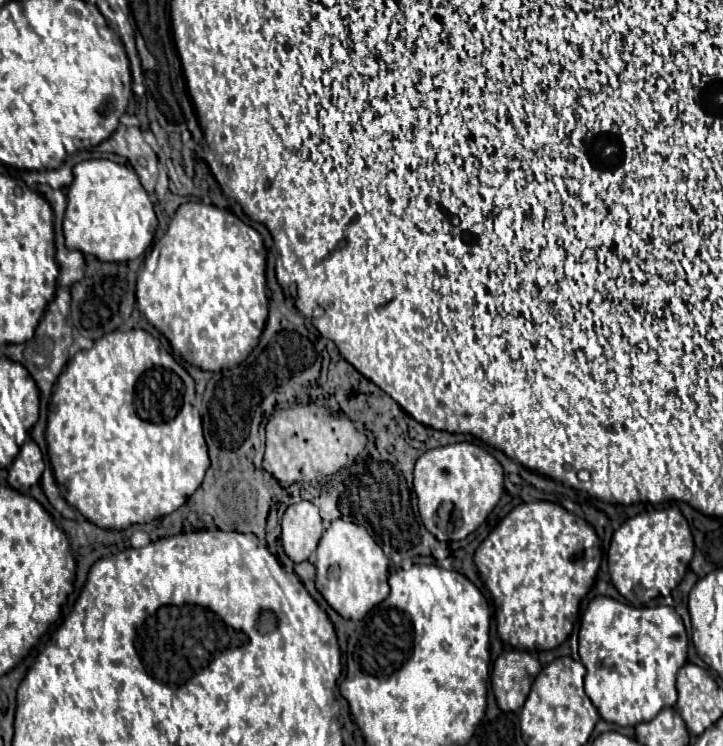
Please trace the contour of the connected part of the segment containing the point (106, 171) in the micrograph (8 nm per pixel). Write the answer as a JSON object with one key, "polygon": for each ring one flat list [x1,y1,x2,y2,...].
{"polygon":[[86,160,74,166,74,182,68,190,68,206,64,216,64,238,70,250,94,254,102,262,128,262,146,252,152,244,158,220,148,192,142,188,132,166,116,164,110,160]]}

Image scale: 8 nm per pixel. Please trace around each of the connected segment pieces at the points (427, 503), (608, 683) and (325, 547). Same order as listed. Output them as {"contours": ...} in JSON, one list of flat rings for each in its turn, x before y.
{"contours":[[[458,442,428,450,418,458,414,468,414,488,418,496,420,518,434,536,438,536,436,520,440,504,452,503,462,512,460,538,466,538,488,518,488,514,498,504,504,493,504,470,500,462,484,448,472,442]],[[596,596,582,614,580,660,586,666,584,688,606,722,636,726,652,720,662,708,672,708,676,704,676,674,686,664,686,652,688,636,684,622,670,606,634,608,606,596]],[[334,520,318,542,316,588,324,600,346,620,362,620,376,604,388,598,388,558,364,528]]]}

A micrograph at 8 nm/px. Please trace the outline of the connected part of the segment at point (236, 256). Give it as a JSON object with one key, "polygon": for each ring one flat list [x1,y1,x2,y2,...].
{"polygon":[[186,202,151,250,136,278,137,308,170,340,174,354,211,372,246,360,268,318,262,236,230,210]]}

